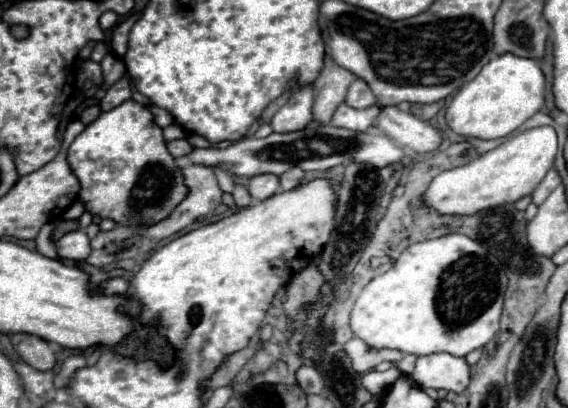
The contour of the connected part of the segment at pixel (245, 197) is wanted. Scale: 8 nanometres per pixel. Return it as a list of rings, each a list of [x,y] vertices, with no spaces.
[[[236,184],[236,188],[234,188],[234,192],[232,192],[232,198],[234,198],[234,202],[236,202],[236,208],[238,208],[238,210],[242,210],[242,208],[246,208],[246,206],[254,204],[252,196],[248,194],[248,190],[246,190],[244,186],[238,186],[238,184]]]

